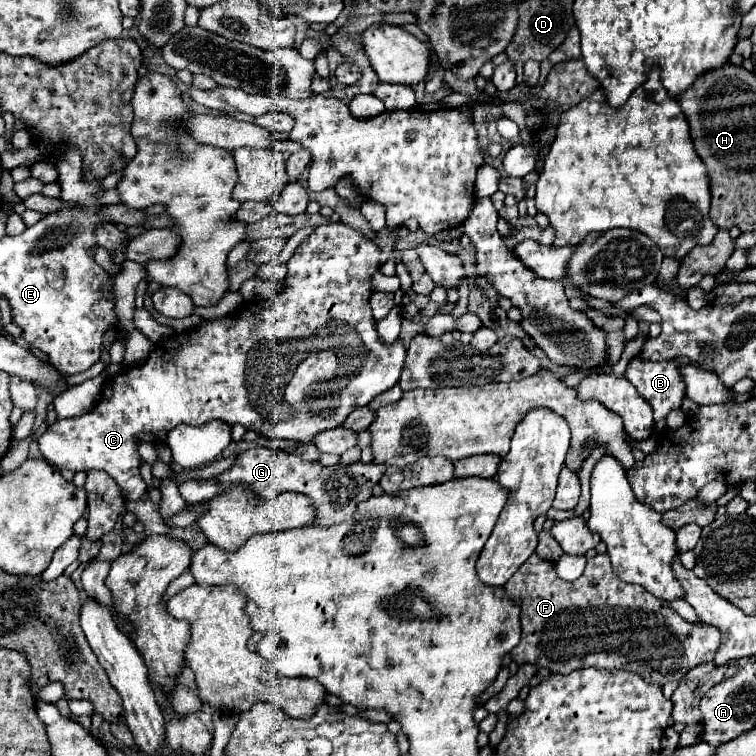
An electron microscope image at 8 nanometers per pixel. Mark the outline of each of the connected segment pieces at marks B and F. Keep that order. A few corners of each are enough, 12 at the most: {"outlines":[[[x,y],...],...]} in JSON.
{"outlines":[[[634,357],[626,379],[656,421],[680,409],[686,383],[676,361]],[[534,553],[506,583],[512,649],[560,675],[682,681],[718,629],[622,585],[606,553],[574,583]]]}

